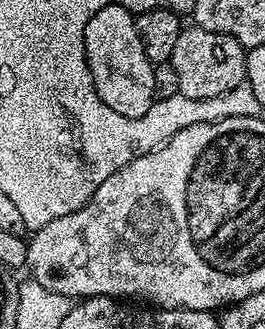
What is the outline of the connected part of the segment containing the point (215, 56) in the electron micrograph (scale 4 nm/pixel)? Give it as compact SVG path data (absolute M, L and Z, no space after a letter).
M185 27L178 34L178 43L174 46L174 54L170 61L170 69L176 75L179 95L186 98L218 98L226 94L226 90L234 90L234 86L245 83L246 50L237 40L226 34L218 34L214 30Z

